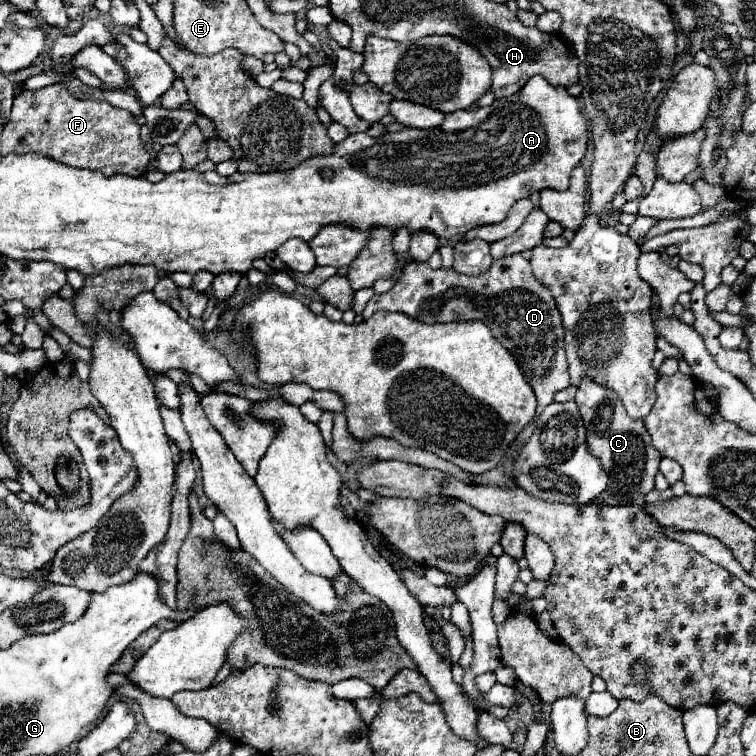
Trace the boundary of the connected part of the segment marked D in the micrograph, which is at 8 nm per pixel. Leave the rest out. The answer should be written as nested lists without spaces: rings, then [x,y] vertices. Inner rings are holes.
[[[511,254],[505,258],[499,258],[491,264],[491,268],[479,276],[465,276],[455,272],[453,268],[439,268],[431,270],[427,262],[415,262],[411,260],[403,276],[397,280],[397,284],[383,294],[375,294],[365,310],[363,318],[369,318],[377,310],[389,310],[389,312],[403,312],[415,320],[433,324],[433,322],[451,322],[451,320],[481,320],[485,322],[493,336],[515,356],[517,364],[521,366],[525,378],[535,390],[537,396],[537,414],[543,412],[547,404],[553,402],[553,394],[557,390],[563,390],[569,386],[569,374],[567,374],[567,358],[565,358],[565,328],[561,320],[561,312],[557,310],[557,302],[551,296],[549,288],[545,288],[531,272],[529,260],[525,260],[521,254]]]

